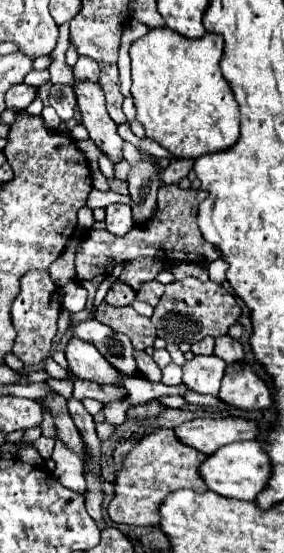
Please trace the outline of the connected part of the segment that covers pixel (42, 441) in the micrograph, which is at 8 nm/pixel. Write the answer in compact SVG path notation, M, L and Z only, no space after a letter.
M42 436L42 438L38 438L36 442L34 442L34 448L40 452L40 456L42 458L50 458L52 456L52 450L54 450L54 438L46 438L46 436Z

